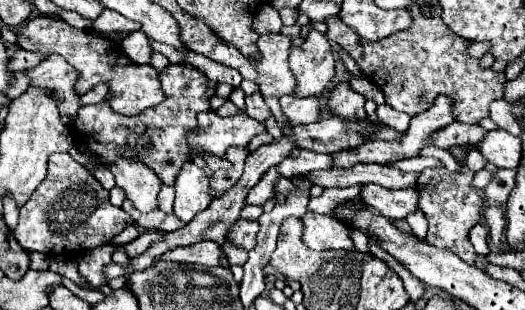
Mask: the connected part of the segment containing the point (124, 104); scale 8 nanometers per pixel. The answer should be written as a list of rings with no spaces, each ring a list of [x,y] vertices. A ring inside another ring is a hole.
[[[39,16],[35,20],[29,20],[25,26],[21,26],[17,40],[23,50],[39,52],[45,56],[51,56],[51,54],[63,56],[79,72],[79,78],[75,82],[75,92],[79,96],[93,90],[99,82],[107,84],[109,92],[107,92],[105,102],[109,102],[109,106],[117,114],[137,116],[143,110],[157,106],[165,100],[165,94],[163,94],[161,82],[159,82],[159,72],[151,64],[135,64],[123,52],[121,42],[103,38],[101,34],[97,34],[93,30],[73,28],[57,16]]]

